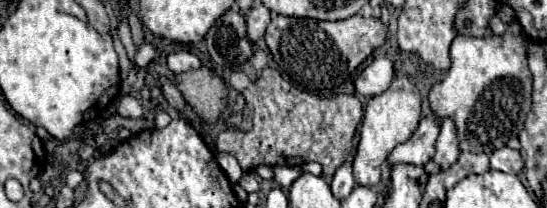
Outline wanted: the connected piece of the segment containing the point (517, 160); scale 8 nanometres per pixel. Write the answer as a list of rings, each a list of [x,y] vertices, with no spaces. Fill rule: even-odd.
[[[501,148],[491,154],[491,170],[501,170],[509,174],[521,174],[523,172],[523,158],[519,150],[513,148]]]

